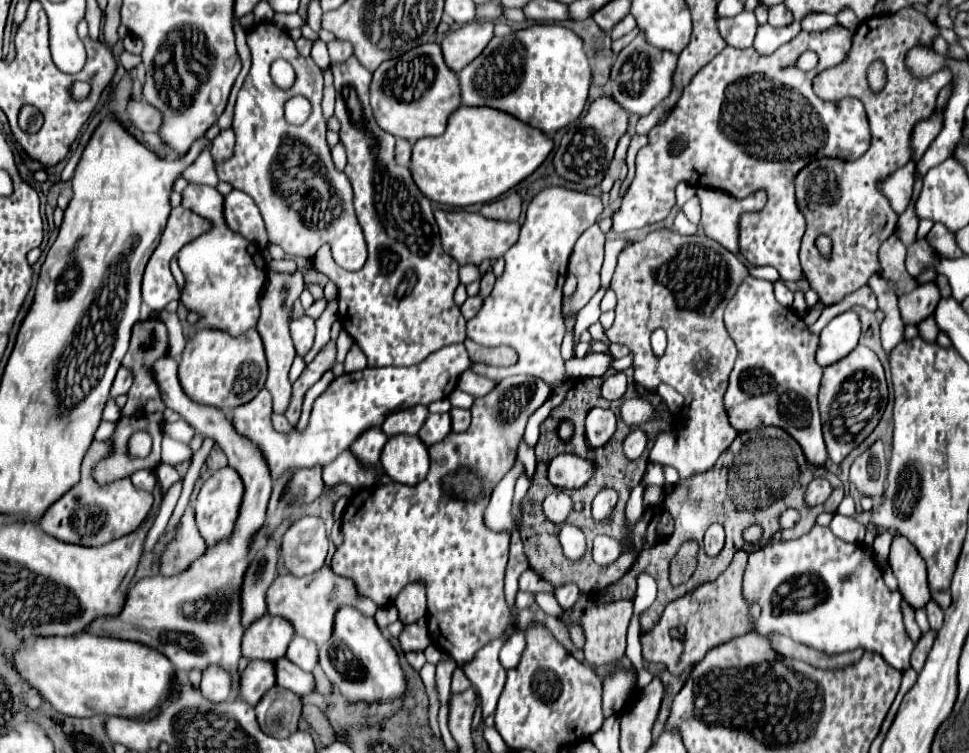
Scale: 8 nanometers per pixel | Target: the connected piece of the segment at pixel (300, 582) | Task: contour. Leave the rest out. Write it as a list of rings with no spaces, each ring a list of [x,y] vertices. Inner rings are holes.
[[[324,565],[318,573],[306,575],[306,577],[292,577],[290,573],[278,575],[274,579],[274,583],[270,585],[268,593],[266,593],[268,613],[288,619],[292,623],[296,635],[314,641],[318,647],[322,647],[330,639],[330,631],[332,631],[336,609],[340,605],[344,605],[344,603],[346,605],[354,605],[356,609],[360,609],[368,617],[374,617],[374,613],[378,609],[370,599],[358,597],[356,585],[350,579],[338,577],[328,565]]]

